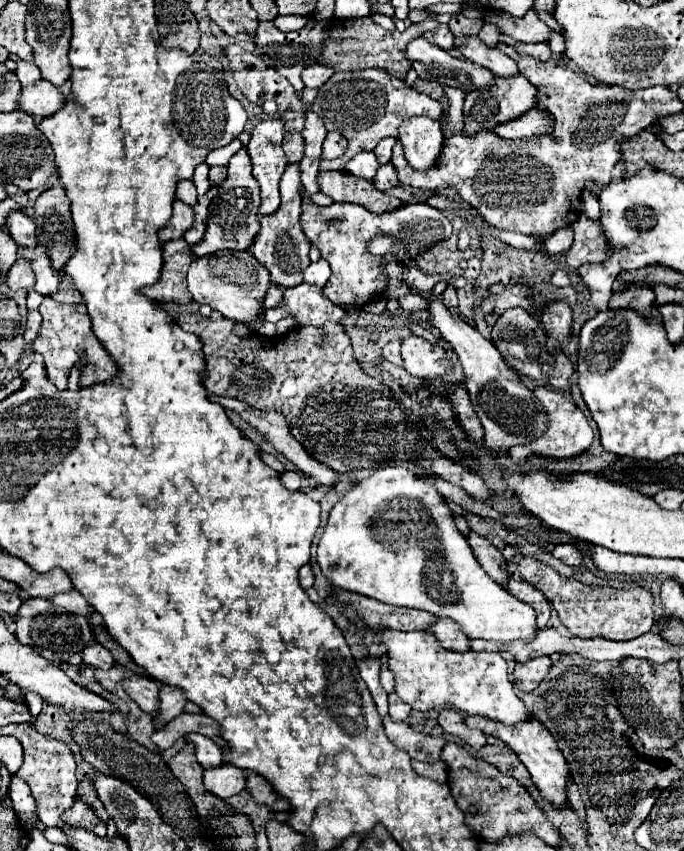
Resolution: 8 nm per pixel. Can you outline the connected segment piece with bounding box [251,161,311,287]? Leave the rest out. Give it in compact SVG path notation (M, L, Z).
M299 161L289 163L283 177L281 177L281 205L275 213L261 217L261 233L251 249L253 257L263 263L271 273L271 283L281 287L295 287L303 281L303 271L307 269L309 261L309 241L301 229L301 171Z

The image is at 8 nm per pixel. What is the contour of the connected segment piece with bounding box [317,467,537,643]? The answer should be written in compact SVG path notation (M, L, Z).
M405 467L377 469L335 503L317 547L317 563L333 587L361 593L389 605L415 607L437 617L449 617L457 621L463 633L471 639L509 643L513 639L531 641L537 633L535 611L527 603L509 595L505 587L497 585L483 571L483 567L475 561L467 539L459 533L453 511L447 507L439 491Z

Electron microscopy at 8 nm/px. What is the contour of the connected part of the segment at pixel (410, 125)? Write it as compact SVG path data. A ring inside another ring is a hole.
M413 117L401 125L399 139L403 143L405 159L415 171L429 171L437 165L443 147L439 121L429 117Z

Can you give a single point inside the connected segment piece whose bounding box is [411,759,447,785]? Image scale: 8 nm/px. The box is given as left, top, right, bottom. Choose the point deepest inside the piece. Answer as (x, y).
(438, 772)

